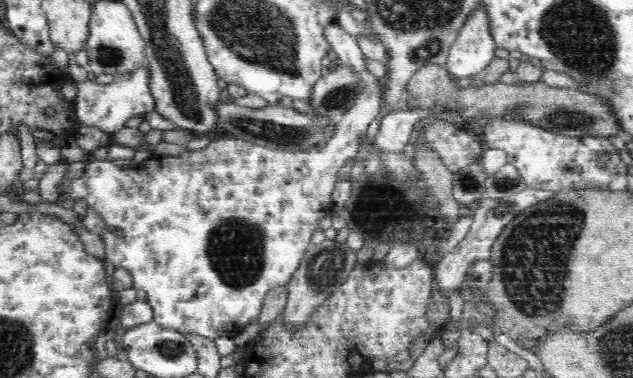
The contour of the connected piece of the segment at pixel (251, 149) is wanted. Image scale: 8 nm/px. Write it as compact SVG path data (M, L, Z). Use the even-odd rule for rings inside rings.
M339 23L327 25L325 30L326 41L330 43L332 50L338 57L336 64L347 66L348 69L355 70L355 76L359 77L360 90L356 94L355 104L340 117L336 124L333 136L326 141L323 148L313 147L307 150L287 150L287 149L269 149L259 146L255 143L245 142L241 138L219 138L211 141L205 148L191 151L186 150L179 156L161 156L155 155L141 163L137 167L113 165L110 159L97 160L93 159L93 164L87 161L85 171L82 176L73 180L63 180L60 182L60 194L71 198L71 200L85 200L87 207L93 209L102 218L106 224L106 229L102 232L101 237L105 245L106 260L115 267L125 268L132 276L132 287L136 290L145 290L147 292L146 300L154 310L154 321L171 330L179 331L181 334L191 333L199 334L201 337L209 338L212 341L221 336L235 338L245 326L258 320L259 314L264 303L265 296L271 288L277 286L287 286L293 273L299 268L305 250L311 244L313 232L319 229L319 220L329 216L334 211L334 205L331 200L335 182L338 180L337 172L339 168L347 164L349 158L354 157L359 152L359 145L367 132L367 127L377 116L381 108L382 92L384 87L382 80L372 75L366 68L367 58L359 48L357 37L349 34L341 28ZM114 230L121 230L119 236L113 233Z

